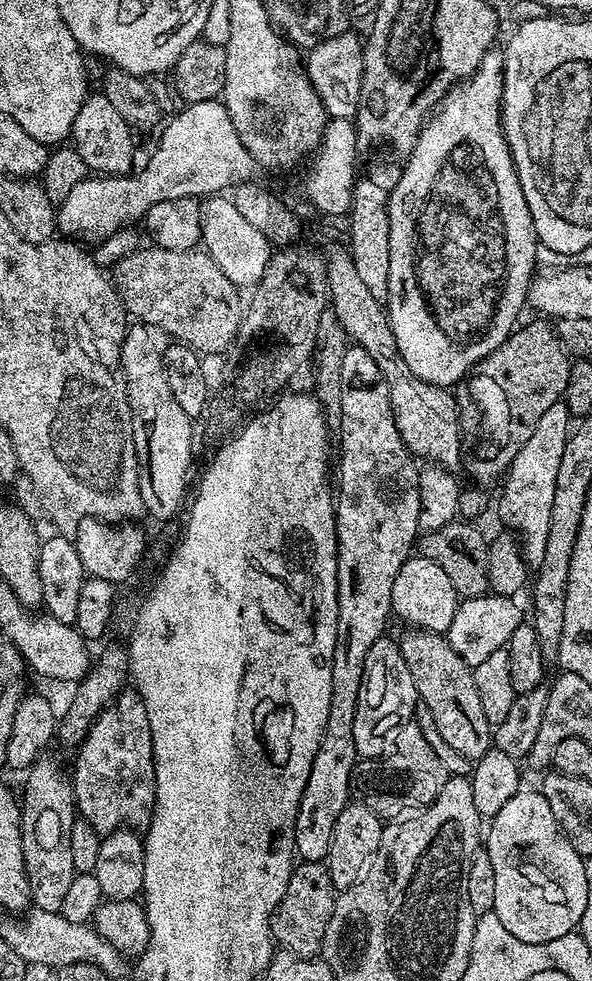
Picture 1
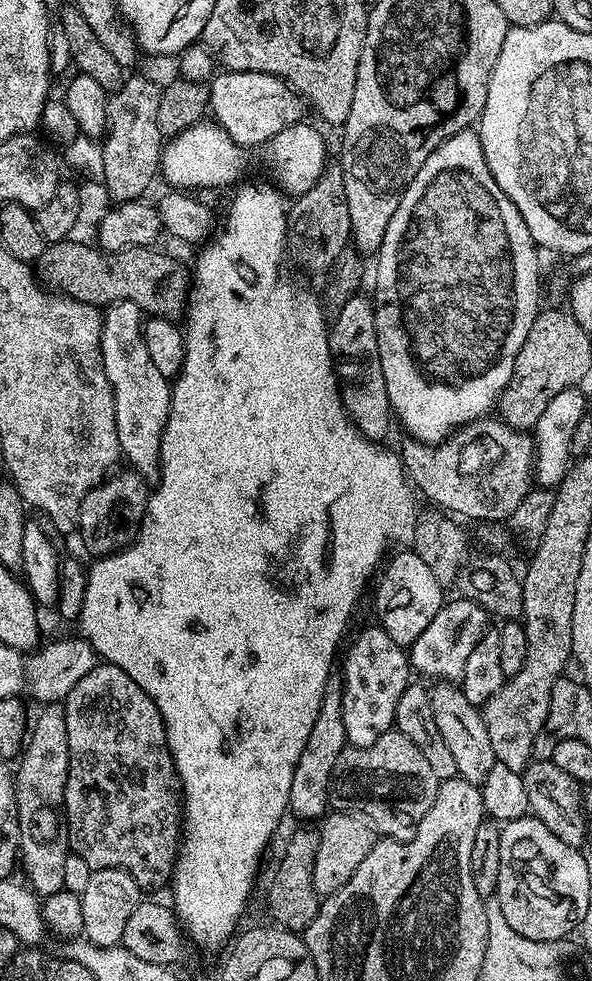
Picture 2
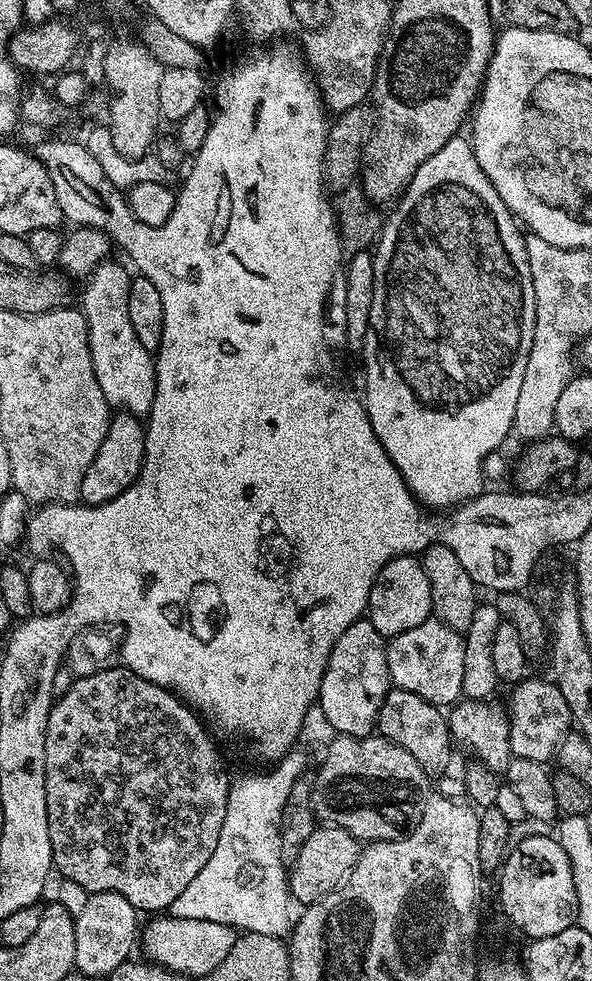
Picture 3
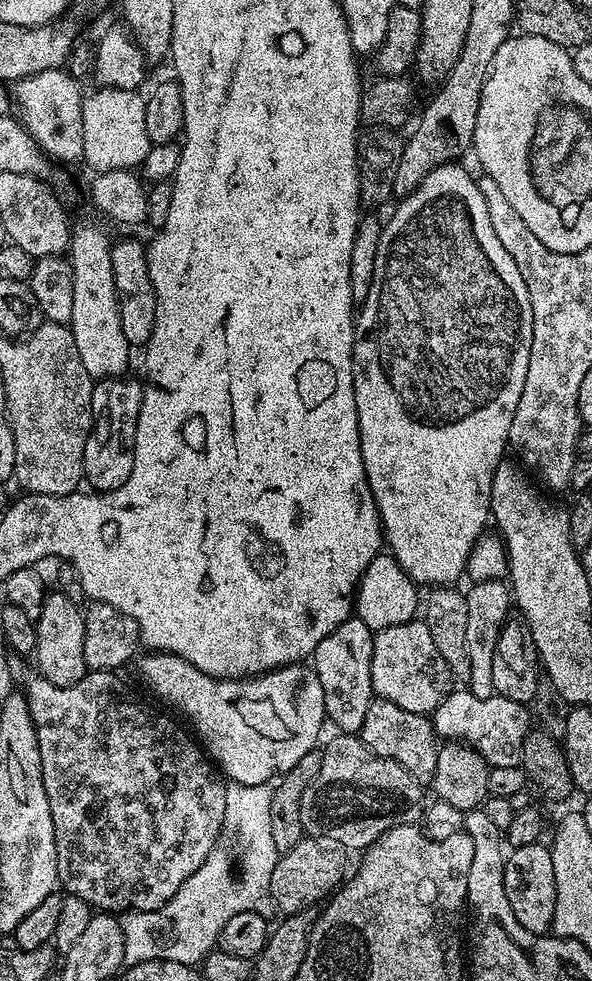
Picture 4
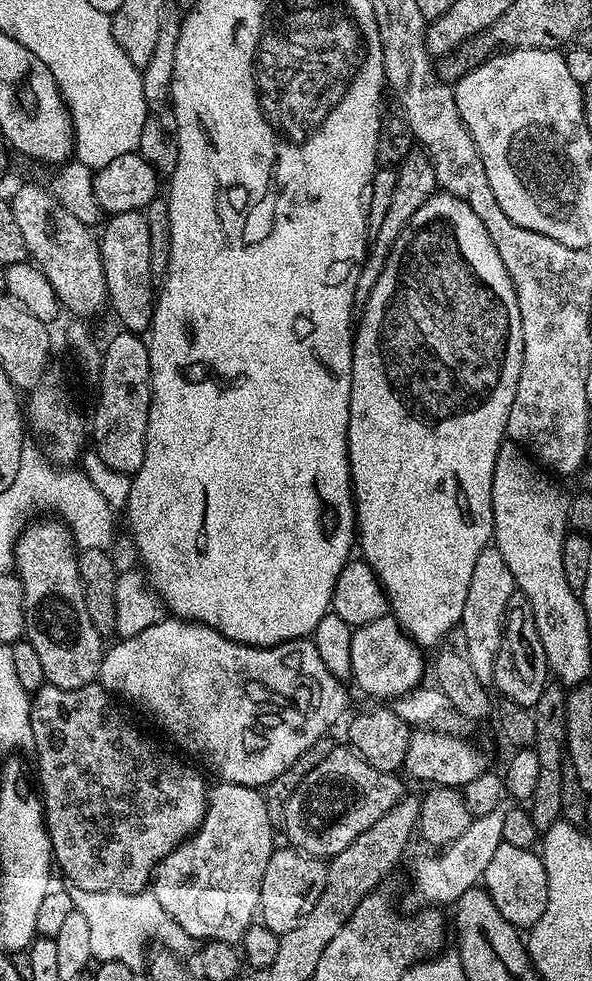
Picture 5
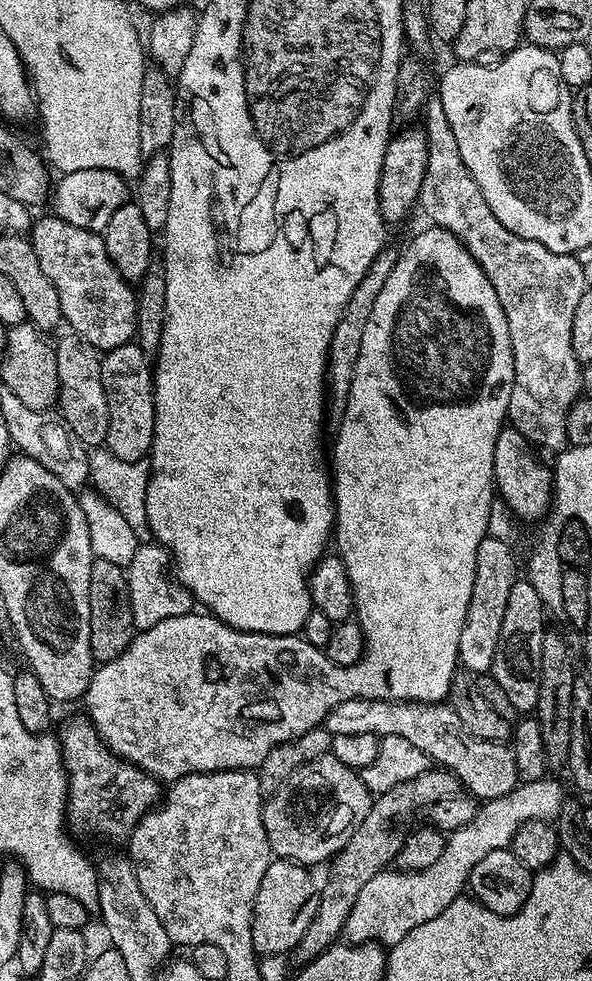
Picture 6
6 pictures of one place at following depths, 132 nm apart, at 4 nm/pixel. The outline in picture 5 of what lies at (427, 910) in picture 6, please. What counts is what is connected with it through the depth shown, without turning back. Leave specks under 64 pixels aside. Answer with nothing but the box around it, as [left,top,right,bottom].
[412,809,505,906]

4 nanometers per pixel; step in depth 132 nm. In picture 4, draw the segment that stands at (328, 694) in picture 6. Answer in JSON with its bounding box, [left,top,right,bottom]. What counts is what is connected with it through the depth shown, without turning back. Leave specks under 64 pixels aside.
[140,650,326,786]

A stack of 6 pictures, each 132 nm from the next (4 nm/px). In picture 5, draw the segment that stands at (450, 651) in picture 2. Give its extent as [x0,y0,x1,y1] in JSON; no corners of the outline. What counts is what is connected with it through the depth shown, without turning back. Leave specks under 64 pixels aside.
[350,614,424,702]

